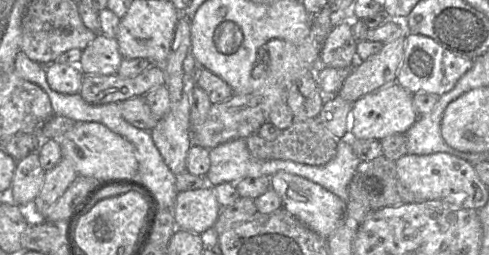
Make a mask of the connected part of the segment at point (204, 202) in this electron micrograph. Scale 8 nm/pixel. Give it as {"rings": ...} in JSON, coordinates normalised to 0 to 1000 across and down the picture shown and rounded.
{"rings":[[[436,737],[364,753],[354,812],[358,886],[425,933],[452,820]]]}

